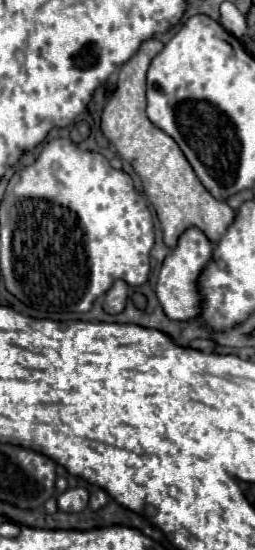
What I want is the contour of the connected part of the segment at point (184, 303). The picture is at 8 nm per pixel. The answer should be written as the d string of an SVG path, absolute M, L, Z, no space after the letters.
M196 226L184 230L182 236L178 238L178 244L164 258L164 264L162 264L162 270L158 276L158 286L156 286L158 300L160 300L168 318L190 320L190 318L196 318L200 314L198 276L210 258L212 258L212 242L208 240L208 236Z

